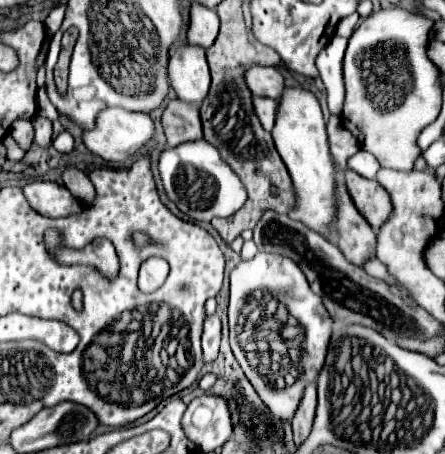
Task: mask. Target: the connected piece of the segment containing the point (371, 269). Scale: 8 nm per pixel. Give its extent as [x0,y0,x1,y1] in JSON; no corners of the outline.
[361,258,391,282]

